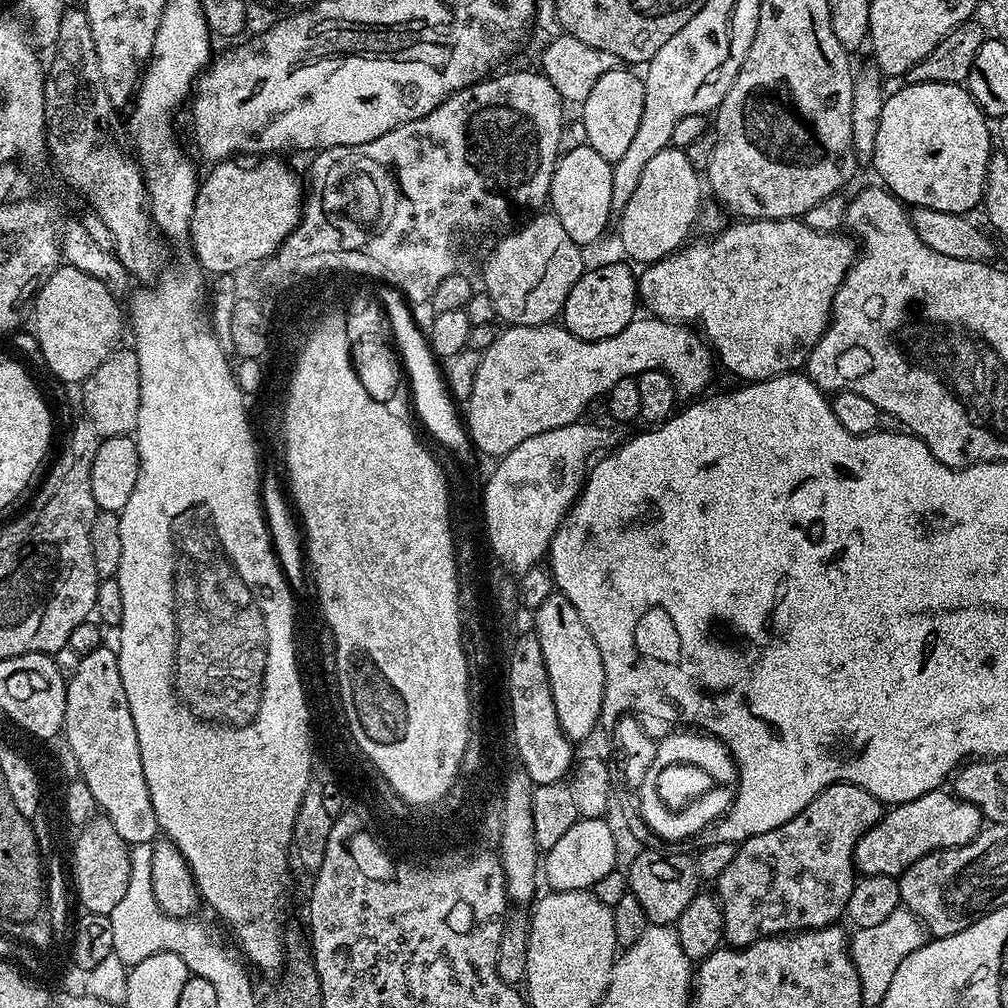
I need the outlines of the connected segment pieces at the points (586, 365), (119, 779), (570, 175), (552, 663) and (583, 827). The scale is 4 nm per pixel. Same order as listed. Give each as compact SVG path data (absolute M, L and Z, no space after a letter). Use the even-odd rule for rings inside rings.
M633 318L617 336L601 340L580 340L556 322L539 324L537 328L505 327L497 335L496 341L482 353L474 390L466 401L466 427L473 445L479 451L481 448L491 458L504 456L534 434L577 423L583 417L580 415L583 414L584 407L595 396L603 397L610 386L614 386L614 382L627 376L637 377L641 372L655 368L661 368L675 380L676 391L681 397L699 397L703 393L700 391L712 380L713 349L695 331L692 333L687 323L659 318L640 319Z
M102 644L99 648L95 648L94 651L90 651L87 655L81 657L78 670L67 681L66 714L64 715L63 730L68 734L70 745L78 760L81 779L87 782L87 786L91 790L91 796L96 800L97 807L110 820L111 824L114 825L119 836L130 846L140 843L153 843L156 840L155 836L158 836L160 832L157 814L154 810L153 800L149 794L148 782L145 778L145 770L141 760L140 742L137 738L137 730L134 728L133 714L130 712L129 702L126 700L125 686L123 686L121 680L119 653L113 647L110 649L107 648L107 645Z
M572 148L557 159L552 175L550 208L562 222L562 227L574 242L581 246L592 244L608 226L612 210L612 164L593 148Z
M553 594L542 602L542 606L534 609L536 628L534 634L542 646L542 658L546 662L546 674L550 678L550 690L554 694L554 708L558 710L558 722L562 726L565 736L573 742L584 740L592 731L597 731L602 720L604 707L604 663L602 654L578 610L565 596Z
M583 818L577 819L574 826L570 826L570 830L566 830L566 834L562 834L562 838L558 838L558 842L554 842L552 848L547 849L545 858L542 860L542 876L548 879L548 888L553 892L583 892L585 890L592 890L596 883L602 878L606 878L613 869L616 868L616 847L614 846L614 834L612 833L611 823L607 819L601 818L598 820L585 820Z

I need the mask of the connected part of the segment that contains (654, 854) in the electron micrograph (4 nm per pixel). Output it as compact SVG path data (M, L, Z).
M643 849L627 869L629 893L638 898L649 924L675 925L686 907L699 893L700 879L695 859L690 855Z

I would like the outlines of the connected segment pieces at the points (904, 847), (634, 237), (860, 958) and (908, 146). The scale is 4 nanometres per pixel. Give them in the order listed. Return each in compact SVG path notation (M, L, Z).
M927 792L905 804L889 807L884 817L858 842L854 861L857 873L860 876L899 878L907 868L914 866L914 862L918 862L918 858L972 841L985 827L983 814L978 806L945 792Z
M669 146L649 162L646 170L642 170L642 178L630 202L626 202L618 216L620 244L629 261L637 260L640 266L653 264L671 256L689 239L688 227L698 216L696 203L700 200L700 184L702 188L701 173L690 164L685 149Z
M901 906L890 914L878 926L856 928L848 942L848 952L857 970L860 983L860 998L865 1005L879 1006L884 1001L886 990L890 990L890 982L894 978L894 970L902 966L902 962L914 950L918 950L926 942L926 929L920 919L907 908Z
M905 83L903 87L893 96L891 93L882 106L878 138L874 142L872 155L872 164L880 175L879 183L897 200L912 208L971 213L971 208L983 201L986 166L994 151L994 136L989 121L967 87L959 84L910 83Z

